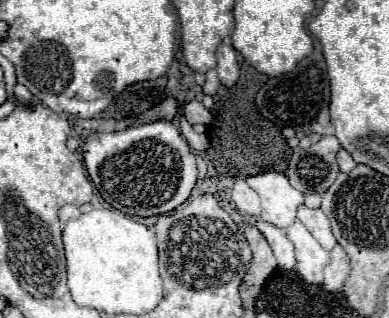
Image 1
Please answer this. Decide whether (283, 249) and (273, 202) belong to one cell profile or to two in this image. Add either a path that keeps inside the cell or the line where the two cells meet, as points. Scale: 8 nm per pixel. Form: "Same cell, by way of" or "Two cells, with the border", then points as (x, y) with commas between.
Two cells, with the border (259, 218), (262, 218), (264, 221), (267, 221), (272, 225), (282, 228)

